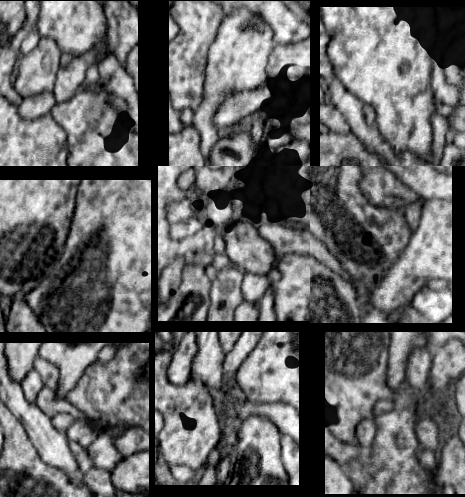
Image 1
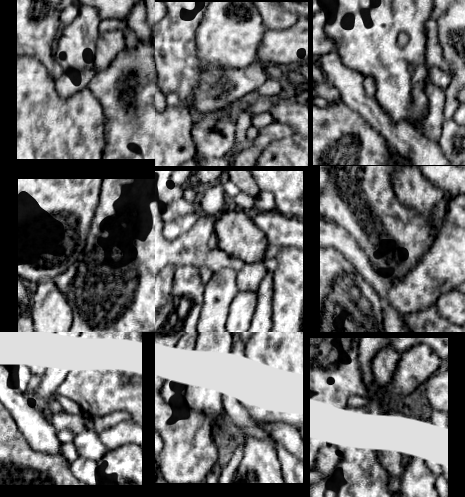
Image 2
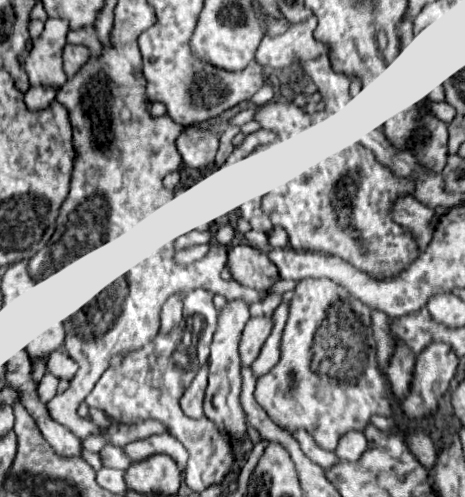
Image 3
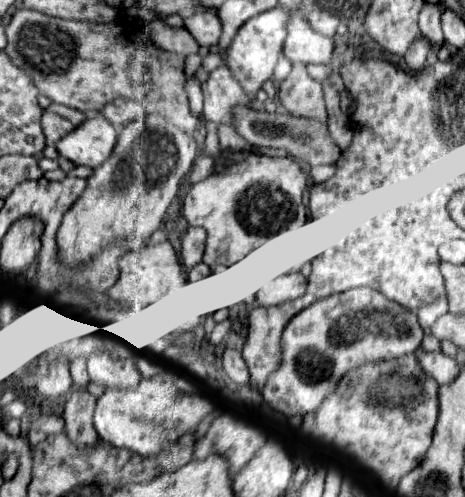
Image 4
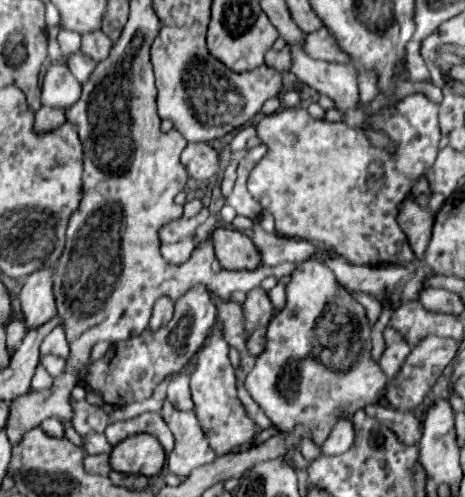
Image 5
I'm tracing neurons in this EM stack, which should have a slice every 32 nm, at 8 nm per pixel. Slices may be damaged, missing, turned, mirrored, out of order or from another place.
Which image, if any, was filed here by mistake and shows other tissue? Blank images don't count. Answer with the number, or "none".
4

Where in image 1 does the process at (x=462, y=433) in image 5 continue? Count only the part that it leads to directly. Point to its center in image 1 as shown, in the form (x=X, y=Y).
(x=464, y=432)

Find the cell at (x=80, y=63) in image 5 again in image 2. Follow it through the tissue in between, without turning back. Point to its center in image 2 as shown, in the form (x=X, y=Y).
(x=108, y=46)

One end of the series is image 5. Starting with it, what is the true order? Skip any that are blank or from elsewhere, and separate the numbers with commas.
5, 3, 2, 1

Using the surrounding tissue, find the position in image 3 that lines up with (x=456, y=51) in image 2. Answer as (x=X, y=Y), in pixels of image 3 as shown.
(x=462, y=91)

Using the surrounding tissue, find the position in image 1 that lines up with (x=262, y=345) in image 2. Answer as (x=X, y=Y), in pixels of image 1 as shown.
(x=254, y=369)

